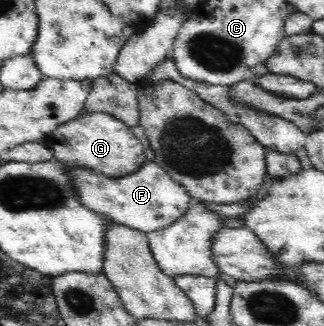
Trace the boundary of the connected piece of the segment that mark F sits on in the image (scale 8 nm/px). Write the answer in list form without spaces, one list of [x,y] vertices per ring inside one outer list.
[[[64,161],[61,163],[65,166],[69,185],[76,193],[76,199],[82,207],[91,210],[94,214],[107,216],[115,223],[145,233],[168,228],[178,218],[184,216],[192,204],[186,188],[174,182],[155,161],[146,161],[137,171],[121,177],[104,175],[99,170],[82,167],[82,165],[72,165]]]

